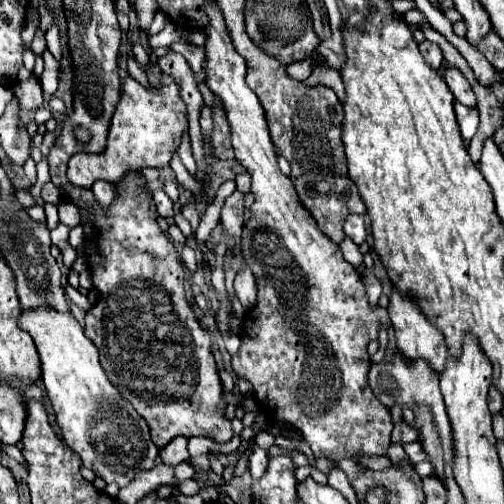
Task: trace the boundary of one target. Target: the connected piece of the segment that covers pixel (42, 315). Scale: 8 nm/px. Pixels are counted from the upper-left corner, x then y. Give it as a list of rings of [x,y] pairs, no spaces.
[[[49,306],[21,310],[19,328],[29,332],[41,356],[41,380],[57,416],[65,444],[79,454],[83,466],[89,466],[105,482],[127,486],[135,474],[153,468],[159,456],[151,442],[147,422],[109,382],[99,364],[95,344],[83,334],[81,324],[69,312],[57,312]]]

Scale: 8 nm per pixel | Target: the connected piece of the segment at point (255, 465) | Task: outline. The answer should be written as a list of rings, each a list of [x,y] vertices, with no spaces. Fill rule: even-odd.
[[[255,448],[249,456],[249,472],[253,476],[253,480],[259,480],[263,476],[263,472],[267,470],[267,462],[269,462],[269,456],[265,450],[261,448]]]

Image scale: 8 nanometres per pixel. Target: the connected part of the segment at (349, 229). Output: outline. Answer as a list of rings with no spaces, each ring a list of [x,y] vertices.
[[[349,214],[345,220],[345,234],[355,242],[363,244],[367,240],[367,226],[365,226],[365,216],[359,214]]]

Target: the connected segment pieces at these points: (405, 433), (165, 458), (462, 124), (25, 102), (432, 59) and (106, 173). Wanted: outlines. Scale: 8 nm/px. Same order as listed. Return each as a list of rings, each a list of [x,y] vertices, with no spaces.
[[[401,420],[399,424],[395,424],[393,428],[393,442],[399,442],[399,444],[407,444],[407,442],[413,442],[417,440],[417,430],[413,426],[409,426],[405,420]]]
[[[175,438],[161,450],[161,462],[167,466],[177,466],[177,464],[189,462],[189,460],[191,458],[187,452],[187,440],[185,438]]]
[[[455,104],[455,114],[457,114],[461,136],[463,136],[465,142],[469,142],[475,136],[477,128],[479,128],[479,112],[471,110],[463,104]]]
[[[31,74],[29,80],[17,82],[13,86],[13,92],[19,98],[21,108],[25,108],[25,110],[37,110],[43,104],[43,92],[41,92],[41,86],[39,86],[39,80],[33,74]]]
[[[421,42],[419,44],[419,50],[421,50],[421,54],[423,54],[423,58],[425,58],[425,62],[433,68],[433,70],[439,70],[439,66],[441,66],[441,62],[443,62],[443,54],[441,54],[441,48],[437,46],[437,44],[433,44],[433,42]]]
[[[161,74],[161,88],[141,86],[131,76],[123,80],[123,96],[111,120],[107,148],[101,154],[79,152],[71,156],[67,178],[79,188],[91,188],[93,182],[115,182],[127,170],[165,168],[171,156],[179,150],[181,136],[187,132],[187,108],[179,94],[179,84],[173,76]]]

